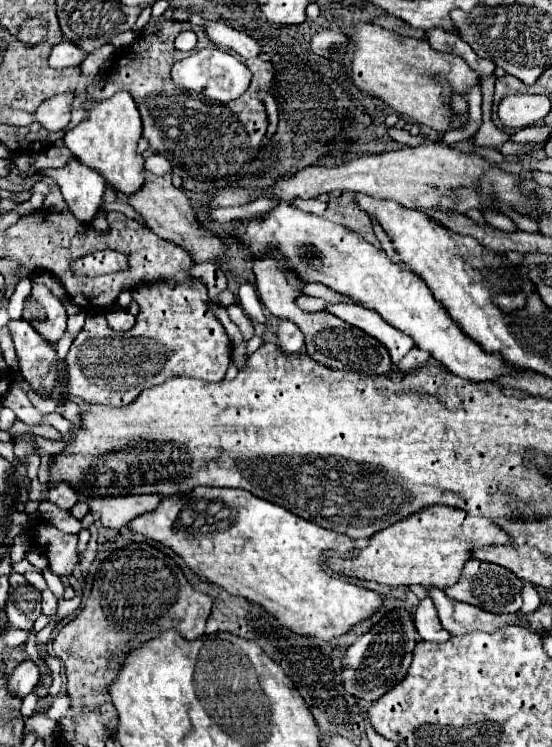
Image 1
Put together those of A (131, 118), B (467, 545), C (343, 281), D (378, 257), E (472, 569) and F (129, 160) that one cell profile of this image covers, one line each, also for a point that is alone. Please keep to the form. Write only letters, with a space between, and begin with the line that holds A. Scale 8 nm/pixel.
A F
B
C D
E

